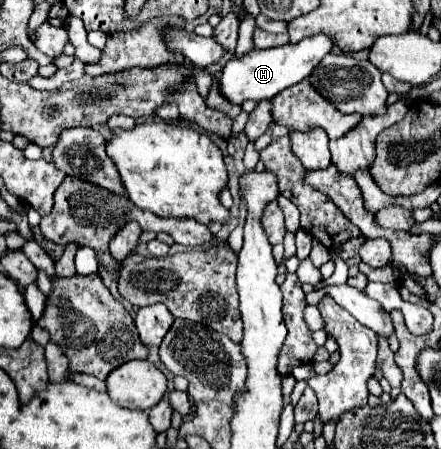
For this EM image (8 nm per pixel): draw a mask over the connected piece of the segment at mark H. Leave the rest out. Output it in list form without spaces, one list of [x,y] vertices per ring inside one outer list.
[[[318,33],[312,37],[304,37],[298,43],[286,43],[272,49],[253,50],[241,58],[233,57],[224,65],[218,80],[221,93],[231,102],[241,105],[246,100],[261,101],[276,97],[286,87],[300,83],[310,77],[318,67],[322,57],[326,57],[334,47],[334,39],[330,35]]]

